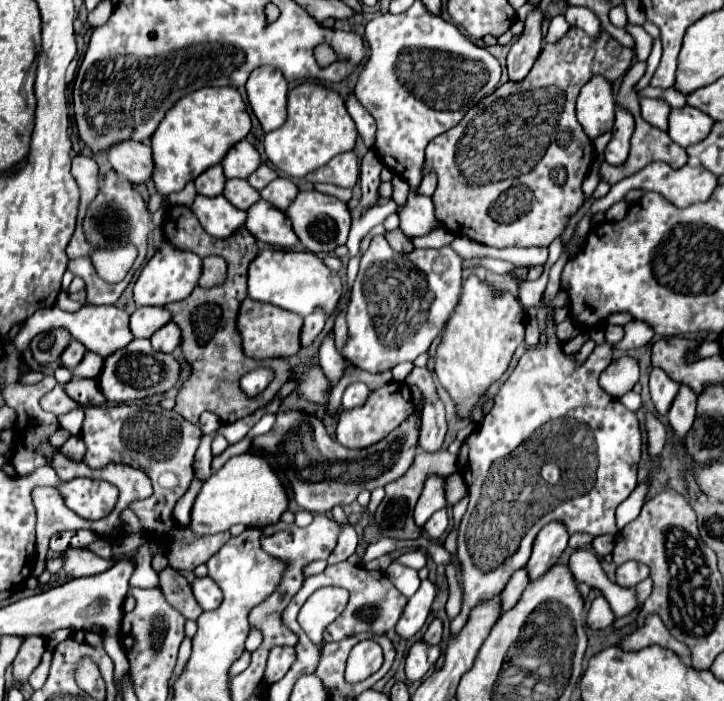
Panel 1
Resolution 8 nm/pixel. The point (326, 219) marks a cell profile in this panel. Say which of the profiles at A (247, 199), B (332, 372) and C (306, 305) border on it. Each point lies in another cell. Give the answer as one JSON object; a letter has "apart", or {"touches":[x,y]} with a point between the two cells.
{"A":"apart","B":"apart","C":{"touches":[310,251]}}

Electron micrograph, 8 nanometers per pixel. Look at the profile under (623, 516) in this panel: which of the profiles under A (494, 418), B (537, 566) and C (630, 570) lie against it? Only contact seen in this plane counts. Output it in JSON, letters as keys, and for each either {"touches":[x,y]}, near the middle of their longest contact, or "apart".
{"A":{"touches":[619,505]},"B":"apart","C":"apart"}

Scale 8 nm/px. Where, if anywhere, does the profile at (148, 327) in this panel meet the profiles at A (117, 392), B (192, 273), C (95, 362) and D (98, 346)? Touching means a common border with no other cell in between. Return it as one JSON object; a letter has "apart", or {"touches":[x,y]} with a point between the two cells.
{"A":{"touches":[141,338]},"B":{"touches":[151,305]},"C":"apart","D":{"touches":[130,328]}}

